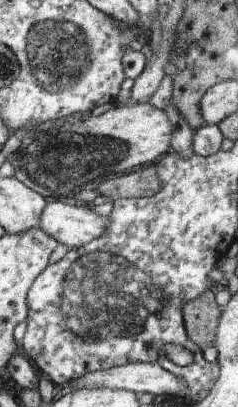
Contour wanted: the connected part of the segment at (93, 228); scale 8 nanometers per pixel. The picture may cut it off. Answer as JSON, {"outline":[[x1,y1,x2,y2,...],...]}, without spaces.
{"outline":[[62,201,50,202,44,210,40,229,58,239,60,244,79,248,100,239,112,219,98,215,91,205,74,206]]}

